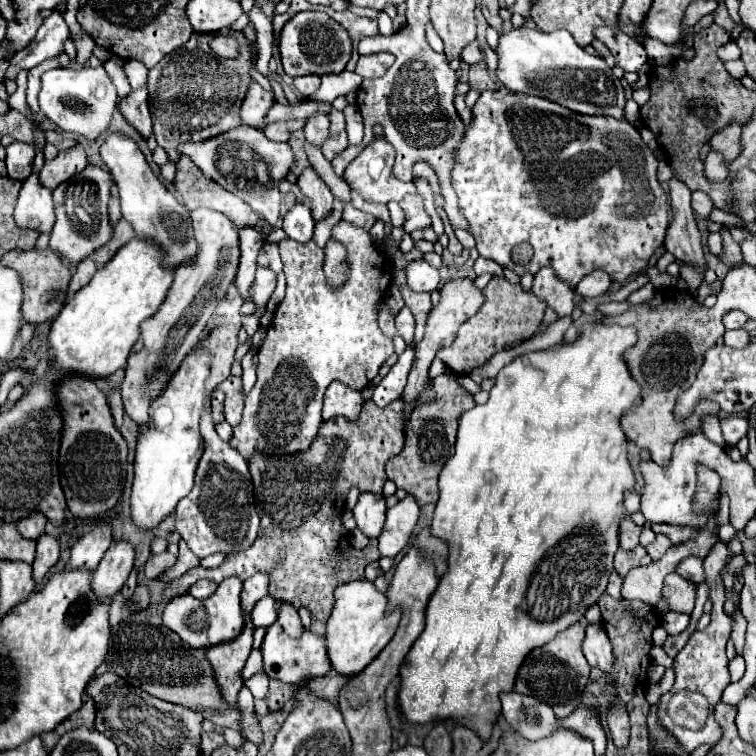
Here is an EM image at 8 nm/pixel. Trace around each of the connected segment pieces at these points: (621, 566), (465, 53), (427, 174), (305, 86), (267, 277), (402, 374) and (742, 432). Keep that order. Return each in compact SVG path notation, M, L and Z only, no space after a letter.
M642 546L634 548L634 552L622 552L622 550L618 550L616 552L616 558L614 558L614 568L624 578L632 568L638 568L640 566L640 560L644 556L646 556L646 550Z
M474 40L470 46L464 46L462 48L462 60L468 62L468 64L476 64L480 60L480 46L478 46L478 40Z
M416 162L416 164L414 164L414 176L424 176L424 178L428 178L432 190L434 190L436 194L442 192L442 190L440 190L440 182L438 182L438 174L434 172L434 168L432 168L428 162Z
M302 76L302 78L294 78L294 86L302 96L310 96L318 86L320 86L320 76Z
M258 266L256 280L254 280L254 286L252 286L252 300L254 300L256 306L264 306L270 300L272 292L276 288L276 280L277 275L270 268Z
M408 346L400 356L398 356L398 362L390 368L390 372L382 378L382 382L376 386L374 390L374 396L372 400L382 408L382 406L388 406L392 400L400 398L400 394L404 392L404 386L406 386L406 378L408 378L408 372L412 368L412 362L414 362L414 348Z
M730 416L730 418L720 420L720 424L722 424L722 434L730 446L736 446L740 442L740 438L746 436L746 430L748 430L746 418Z

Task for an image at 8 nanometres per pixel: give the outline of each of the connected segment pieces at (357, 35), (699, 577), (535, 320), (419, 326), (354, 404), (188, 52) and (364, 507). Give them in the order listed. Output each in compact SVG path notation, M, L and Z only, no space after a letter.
M321 6L316 11L323 11L327 13L331 18L338 22L347 32L350 32L352 36L352 44L354 44L354 54L346 66L346 70L354 72L356 68L356 62L358 62L358 42L366 36L376 36L378 34L378 26L376 26L376 20L370 20L370 18L358 18L351 14L349 10L344 12L336 12L330 7Z
M696 556L686 558L686 560L676 568L676 572L678 572L682 578L694 580L694 584L700 584L700 582L706 580L704 568L702 568L702 558L696 558Z
M494 276L490 280L490 284L484 288L484 296L486 296L486 302L478 310L478 314L472 316L470 320L466 320L462 324L462 328L458 330L456 340L448 348L442 348L436 354L446 364L446 368L454 374L469 374L475 366L484 364L488 358L492 358L496 352L500 352L504 348L504 344L528 340L544 318L546 302L542 298L538 298L534 292L522 290L520 284L508 282L504 276Z
M396 270L394 276L392 276L392 282L398 284L398 290L406 302L406 306L412 310L412 314L415 319L415 335L414 344L418 344L424 336L424 328L426 328L426 318L428 318L428 312L432 308L432 302L430 302L430 294L418 294L414 292L408 284L406 284L406 276L404 276L404 270Z
M334 380L324 394L322 416L324 416L324 420L330 420L334 416L344 416L344 418L352 420L362 410L362 402L364 400L358 390L352 390L350 386Z
M242 31L233 33L240 46L244 46L242 56L236 60L222 60L210 50L210 40L204 34L192 34L192 38L178 50L166 54L158 66L148 72L148 104L154 122L156 142L166 150L168 158L176 162L180 154L176 152L178 142L202 142L218 132L228 132L228 128L238 126L240 108L244 96L250 88L254 52L245 40Z
M362 492L352 512L356 518L356 526L368 536L368 540L376 538L382 532L386 520L386 502L382 496Z

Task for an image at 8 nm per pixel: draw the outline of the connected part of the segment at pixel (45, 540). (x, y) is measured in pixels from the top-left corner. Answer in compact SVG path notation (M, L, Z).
M44 532L36 540L36 544L38 544L38 548L36 548L36 560L34 560L34 580L36 580L36 584L40 584L42 578L46 576L46 572L60 558L60 542L52 534L46 534Z

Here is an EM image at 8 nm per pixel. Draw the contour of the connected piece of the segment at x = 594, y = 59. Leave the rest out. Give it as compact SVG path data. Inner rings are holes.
M522 26L500 36L496 52L500 58L496 76L512 92L534 94L584 116L624 120L626 96L622 82L612 74L612 68L602 58L584 52L570 32L558 30L546 34Z

